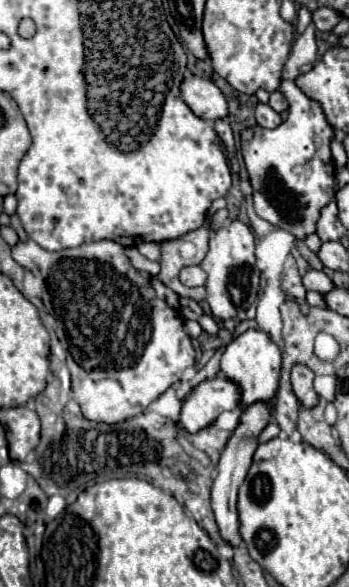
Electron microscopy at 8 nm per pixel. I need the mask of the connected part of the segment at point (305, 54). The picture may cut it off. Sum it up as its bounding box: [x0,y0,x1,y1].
[283,24,317,80]

